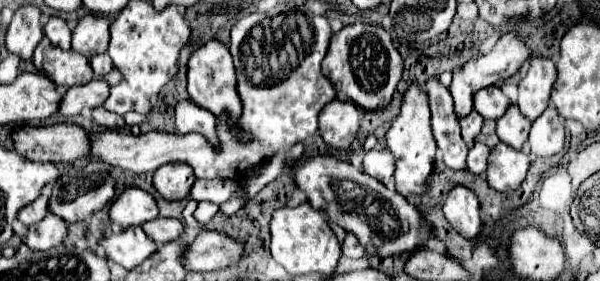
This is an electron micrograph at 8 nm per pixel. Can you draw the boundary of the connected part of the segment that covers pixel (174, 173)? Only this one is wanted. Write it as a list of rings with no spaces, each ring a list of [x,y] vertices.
[[[167,163],[153,173],[153,187],[167,199],[179,201],[191,193],[195,183],[193,167],[187,163]]]

